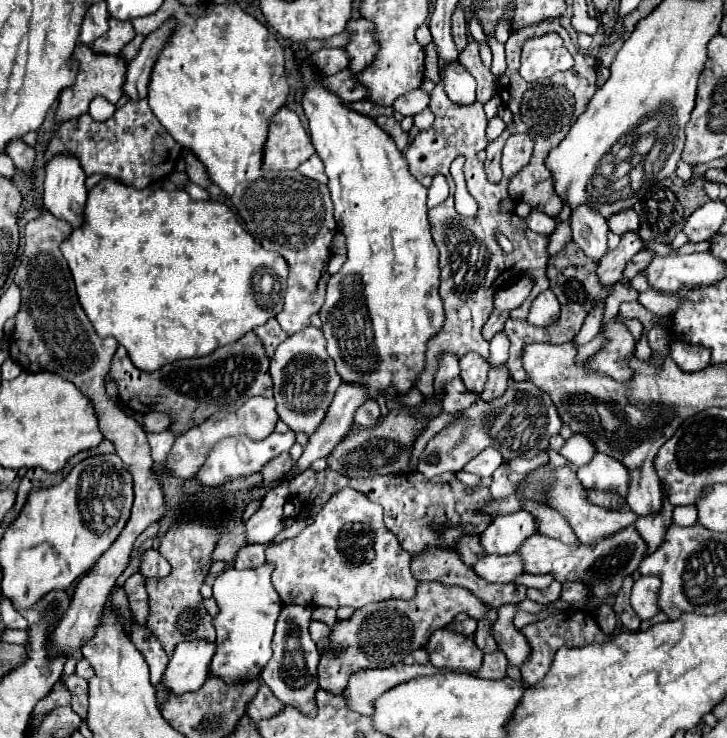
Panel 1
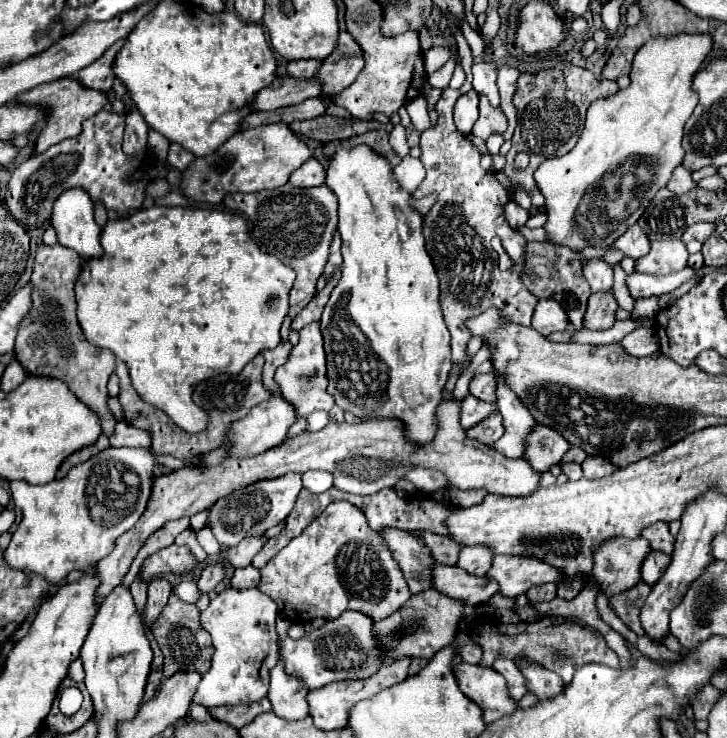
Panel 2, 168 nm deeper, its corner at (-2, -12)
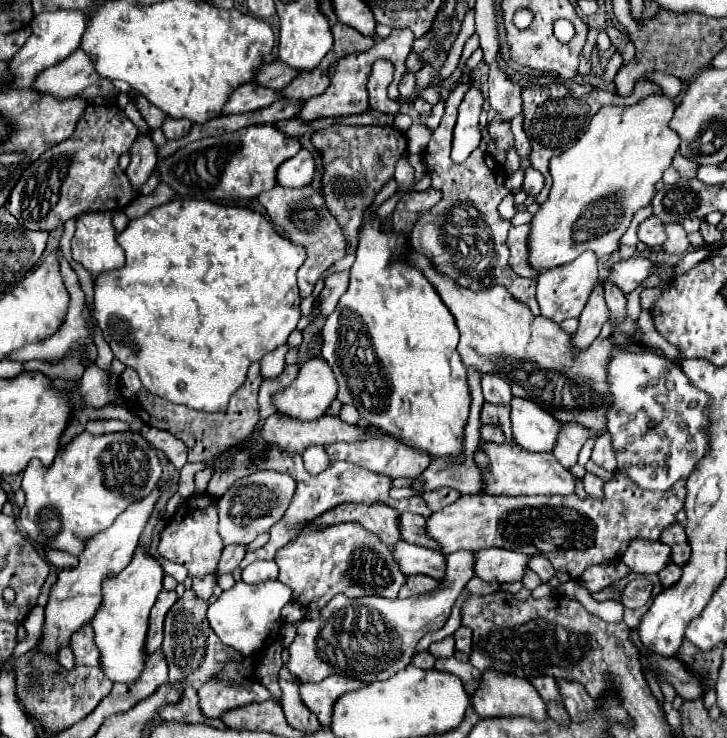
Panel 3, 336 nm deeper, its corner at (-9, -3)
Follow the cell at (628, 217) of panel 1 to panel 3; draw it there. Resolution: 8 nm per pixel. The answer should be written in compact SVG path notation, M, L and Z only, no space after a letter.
M649 217L639 225L639 241L643 241L649 247L655 245L663 245L667 239L665 235L665 227L657 217Z

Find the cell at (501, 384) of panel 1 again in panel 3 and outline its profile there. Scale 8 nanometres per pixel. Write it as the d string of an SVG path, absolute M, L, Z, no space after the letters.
M483 425L481 427L481 439L485 443L505 443L505 435L501 429L495 429L493 425Z

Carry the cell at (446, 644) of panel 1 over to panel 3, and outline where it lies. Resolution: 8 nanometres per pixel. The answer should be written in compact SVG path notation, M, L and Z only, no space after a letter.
M485 671L481 685L477 689L477 693L473 695L473 709L485 719L485 717L529 717L535 721L547 719L547 707L543 703L543 699L537 695L535 687L521 677L513 677L513 675L503 675L497 671Z

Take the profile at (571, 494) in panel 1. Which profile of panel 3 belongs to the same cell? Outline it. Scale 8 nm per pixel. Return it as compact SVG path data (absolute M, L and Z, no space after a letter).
M635 539L621 557L621 561L639 575L659 573L665 567L665 563L669 563L669 559L671 559L669 545L651 539Z

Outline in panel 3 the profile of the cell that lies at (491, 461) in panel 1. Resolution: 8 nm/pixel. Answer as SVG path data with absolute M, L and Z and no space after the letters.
M517 397L511 399L511 425L517 445L537 453L553 451L561 431L561 423L553 415L537 407L537 403Z

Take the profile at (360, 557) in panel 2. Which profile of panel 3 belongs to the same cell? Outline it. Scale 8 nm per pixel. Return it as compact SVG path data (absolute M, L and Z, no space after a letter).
M341 523L321 531L303 533L295 541L289 541L285 547L281 547L281 551L277 551L275 563L279 565L279 581L293 589L293 599L299 601L307 611L323 609L337 593L345 593L347 597L379 595L395 599L405 583L405 575L401 575L397 563L393 561L391 549L381 543L373 533L359 527L359 523Z

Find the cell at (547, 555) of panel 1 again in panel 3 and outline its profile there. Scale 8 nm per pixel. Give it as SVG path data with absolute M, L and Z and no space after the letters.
M501 547L475 553L475 577L495 583L513 583L523 579L523 571L529 563L529 555L515 551L501 551Z

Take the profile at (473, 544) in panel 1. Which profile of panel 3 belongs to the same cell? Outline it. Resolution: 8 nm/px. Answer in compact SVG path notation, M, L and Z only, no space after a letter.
M403 511L399 515L399 531L401 531L403 541L409 541L409 543L421 545L421 547L429 547L429 549L437 549L437 543L433 539L427 539L425 517L421 517L421 515Z

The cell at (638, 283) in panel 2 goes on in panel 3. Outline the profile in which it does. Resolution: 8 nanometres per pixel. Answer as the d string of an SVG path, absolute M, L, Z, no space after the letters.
M631 257L625 261L619 261L611 267L607 281L617 285L625 295L635 291L645 277L649 277L655 271L655 263L645 257Z

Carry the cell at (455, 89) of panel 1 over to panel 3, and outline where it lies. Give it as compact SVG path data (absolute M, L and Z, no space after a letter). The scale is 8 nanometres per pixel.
M471 87L465 93L463 103L459 105L459 117L453 135L453 151L451 159L461 163L465 161L473 149L479 147L481 131L479 131L479 115L483 111L483 93L477 87Z

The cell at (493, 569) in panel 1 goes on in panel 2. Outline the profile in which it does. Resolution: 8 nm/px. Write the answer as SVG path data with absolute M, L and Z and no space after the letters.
M434 566L434 586L446 596L464 600L468 606L478 606L488 602L498 592L496 580L486 580L486 576L470 576L458 566Z

